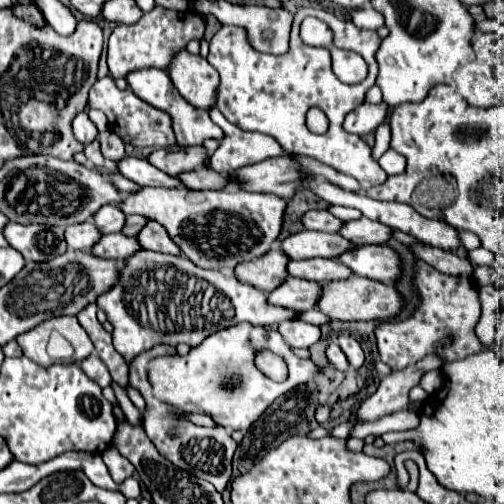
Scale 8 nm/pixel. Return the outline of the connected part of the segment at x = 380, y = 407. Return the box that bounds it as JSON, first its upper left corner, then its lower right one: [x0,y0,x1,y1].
[356,355,442,423]

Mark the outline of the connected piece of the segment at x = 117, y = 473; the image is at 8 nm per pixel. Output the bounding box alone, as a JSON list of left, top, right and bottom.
[102,447,134,483]

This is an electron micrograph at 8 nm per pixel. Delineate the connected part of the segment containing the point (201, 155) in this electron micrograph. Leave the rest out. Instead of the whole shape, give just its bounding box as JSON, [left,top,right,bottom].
[146,147,206,175]

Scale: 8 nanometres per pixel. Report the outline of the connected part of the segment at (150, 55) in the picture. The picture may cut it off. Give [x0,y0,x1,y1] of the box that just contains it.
[108,6,204,77]

